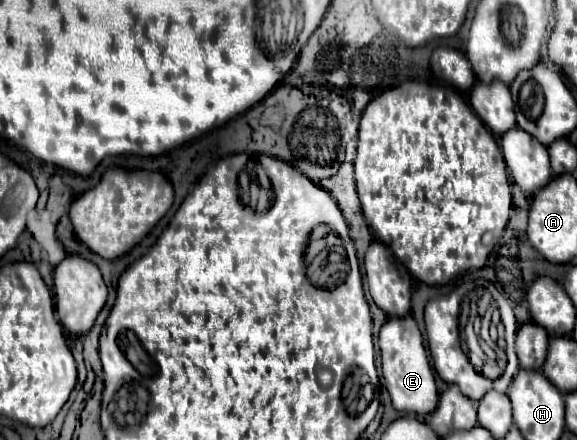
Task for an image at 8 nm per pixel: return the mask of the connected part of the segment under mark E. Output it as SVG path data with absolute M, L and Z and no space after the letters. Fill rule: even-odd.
M407 314L407 318L389 318L379 332L379 348L381 348L381 368L385 376L385 386L391 394L393 406L399 412L417 412L417 414L433 412L439 400L437 384L431 364L427 360L423 336L413 316Z

